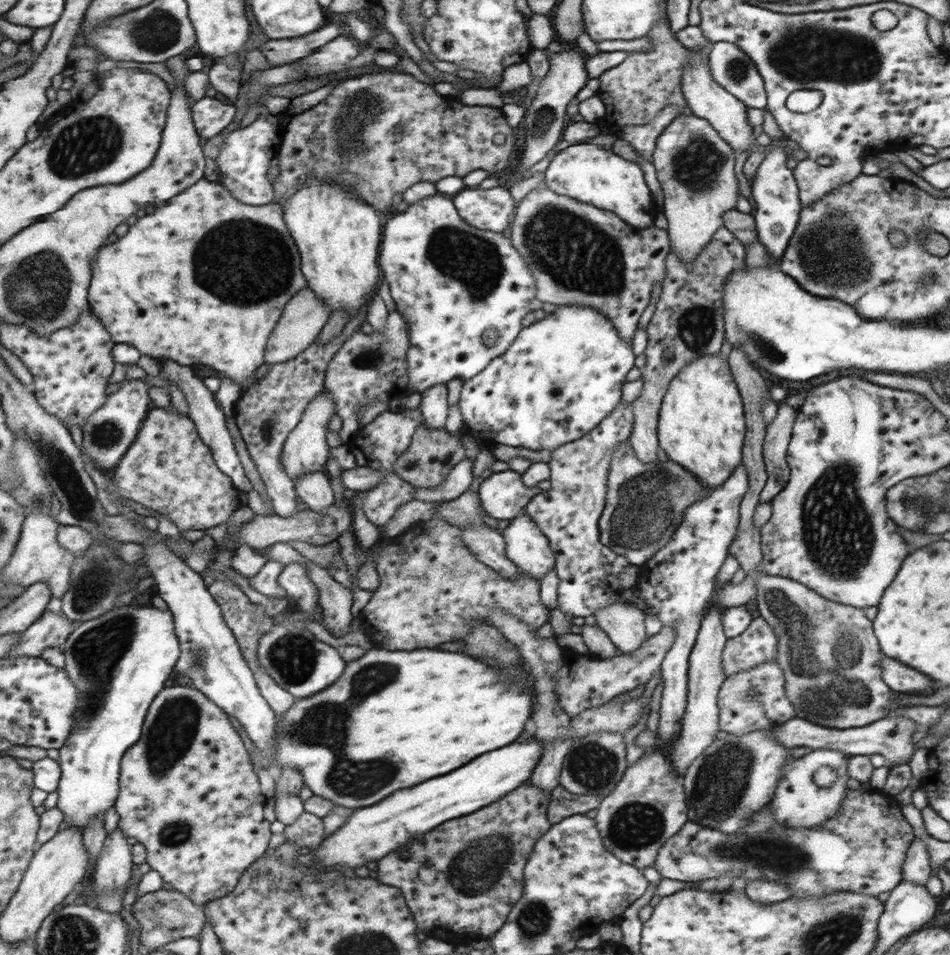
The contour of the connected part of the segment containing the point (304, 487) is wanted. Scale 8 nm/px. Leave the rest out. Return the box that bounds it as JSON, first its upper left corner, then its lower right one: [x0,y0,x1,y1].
[293,472,334,512]

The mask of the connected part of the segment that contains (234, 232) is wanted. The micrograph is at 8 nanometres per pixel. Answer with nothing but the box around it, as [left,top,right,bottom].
[89,180,307,393]

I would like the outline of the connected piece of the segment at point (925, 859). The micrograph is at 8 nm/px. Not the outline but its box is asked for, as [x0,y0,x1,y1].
[902,838,932,887]

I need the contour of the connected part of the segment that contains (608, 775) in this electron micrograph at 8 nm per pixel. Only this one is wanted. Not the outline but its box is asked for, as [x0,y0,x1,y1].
[559,732,627,799]

